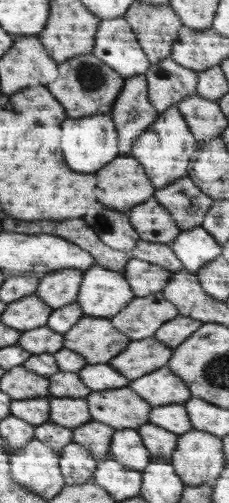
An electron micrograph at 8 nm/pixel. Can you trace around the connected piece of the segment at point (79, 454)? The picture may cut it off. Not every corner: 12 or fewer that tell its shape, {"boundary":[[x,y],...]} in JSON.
{"boundary":[[72,442],[59,452],[67,485],[93,479],[97,463]]}

